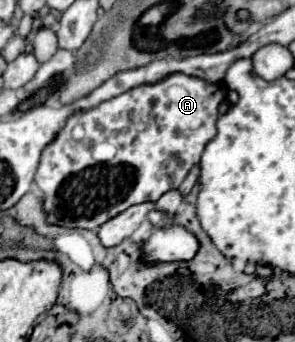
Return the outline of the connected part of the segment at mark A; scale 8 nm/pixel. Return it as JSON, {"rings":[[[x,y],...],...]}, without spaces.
{"rings":[[[174,73],[168,81],[140,85],[114,99],[100,103],[96,109],[76,113],[56,135],[40,157],[36,187],[44,195],[48,221],[74,229],[98,229],[124,209],[144,201],[158,201],[166,191],[178,189],[188,171],[200,161],[204,145],[216,135],[218,105],[226,97],[226,85],[208,85],[198,77]]]}

